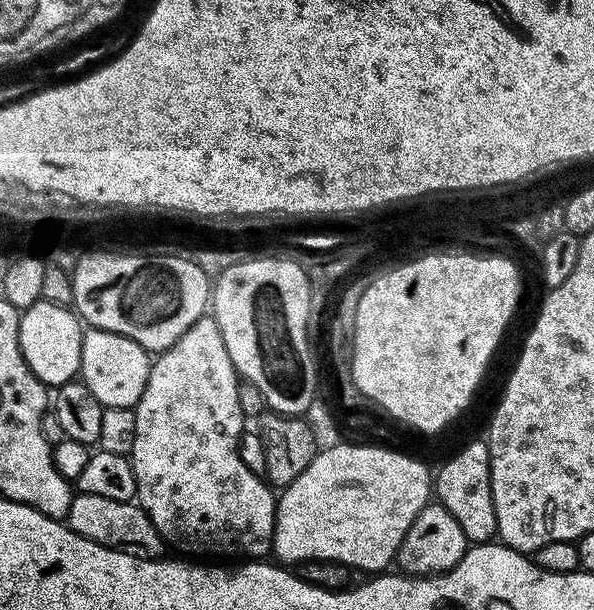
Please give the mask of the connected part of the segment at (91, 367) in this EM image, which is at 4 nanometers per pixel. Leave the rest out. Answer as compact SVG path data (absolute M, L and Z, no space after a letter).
M94 328L84 333L78 377L86 383L86 387L90 387L94 399L98 399L100 405L135 409L146 391L151 370L152 361L148 350L134 343L134 339Z

